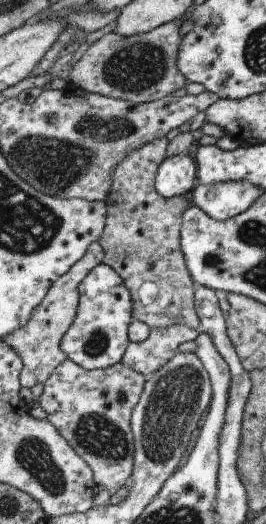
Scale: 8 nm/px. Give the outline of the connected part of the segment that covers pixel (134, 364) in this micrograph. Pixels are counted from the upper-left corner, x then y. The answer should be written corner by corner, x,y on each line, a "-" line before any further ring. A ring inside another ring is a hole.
184,324
164,328
154,326
148,338
142,342
129,343
121,362
147,379
178,354
177,349
181,344
196,340
202,333
200,329
194,330

